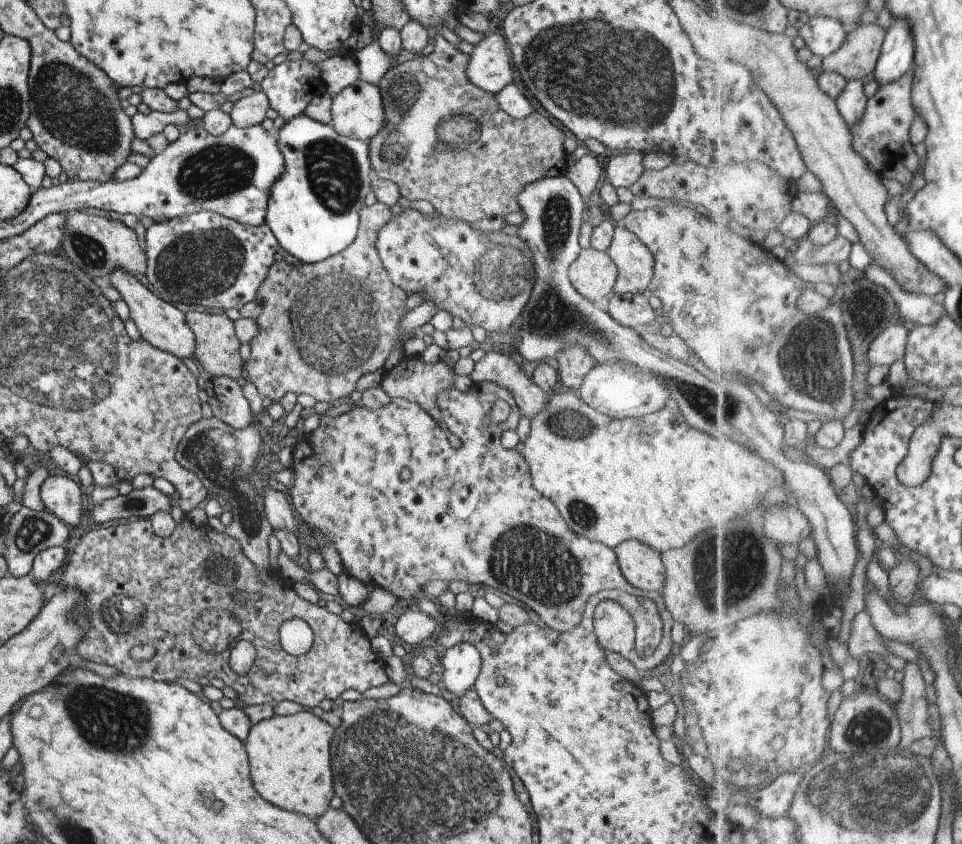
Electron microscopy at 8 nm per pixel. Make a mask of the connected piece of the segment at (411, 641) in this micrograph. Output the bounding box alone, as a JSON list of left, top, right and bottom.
[390,608,437,647]

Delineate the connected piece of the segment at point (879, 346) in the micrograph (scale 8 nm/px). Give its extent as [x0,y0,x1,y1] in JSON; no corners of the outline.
[868,320,910,366]

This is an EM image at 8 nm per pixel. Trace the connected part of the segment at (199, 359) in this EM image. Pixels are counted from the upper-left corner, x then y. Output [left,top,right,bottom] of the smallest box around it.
[184,312,244,382]

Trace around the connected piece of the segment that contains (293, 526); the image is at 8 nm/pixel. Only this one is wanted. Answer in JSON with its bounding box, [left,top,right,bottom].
[262,488,298,536]

